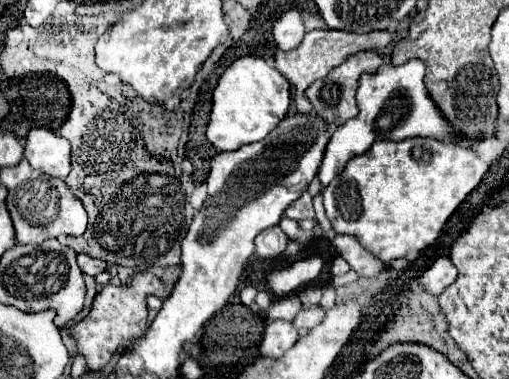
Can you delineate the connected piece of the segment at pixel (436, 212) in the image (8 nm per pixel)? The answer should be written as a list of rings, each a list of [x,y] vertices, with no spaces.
[[[414,137],[398,143],[376,141],[364,155],[348,161],[346,169],[324,189],[324,209],[332,227],[340,235],[352,235],[384,263],[404,257],[408,251],[421,251],[436,241],[456,207],[477,187],[488,165],[476,153],[450,141]]]

